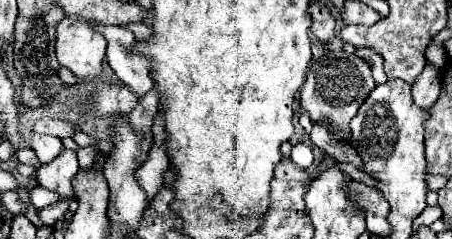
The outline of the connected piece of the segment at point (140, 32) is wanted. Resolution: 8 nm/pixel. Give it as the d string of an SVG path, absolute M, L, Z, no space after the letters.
M130 23L128 29L132 31L136 40L147 40L152 34L152 30L143 23Z

